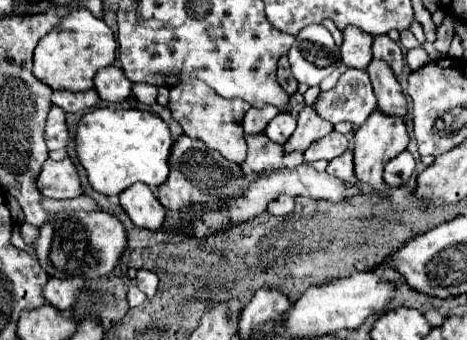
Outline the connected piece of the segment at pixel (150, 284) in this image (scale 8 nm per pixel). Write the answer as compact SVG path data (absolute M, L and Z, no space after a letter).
M140 269L138 271L138 277L136 277L136 285L140 287L140 291L146 293L148 299L152 299L158 291L158 285L160 285L160 279L156 273L152 271L146 271L146 269Z

